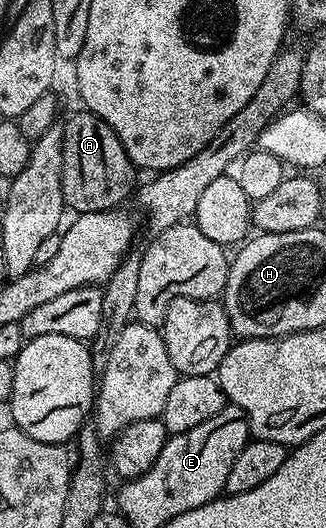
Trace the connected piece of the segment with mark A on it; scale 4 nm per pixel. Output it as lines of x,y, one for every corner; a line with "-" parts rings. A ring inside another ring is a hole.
78,109
62,127
64,169
62,170
62,192
67,208
74,213
83,211
112,211
135,190
134,162
124,153
120,137
100,117
91,111

